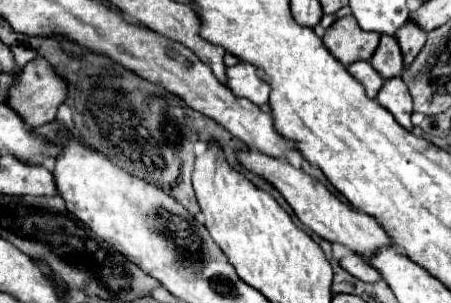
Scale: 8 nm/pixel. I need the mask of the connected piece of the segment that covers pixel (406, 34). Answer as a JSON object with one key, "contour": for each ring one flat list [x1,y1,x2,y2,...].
{"contour":[[405,24,405,28,397,30,395,38,403,50,405,64,411,64,415,60,415,56,419,54,419,50,425,46,427,32,421,32,421,28,417,28,415,24]]}

